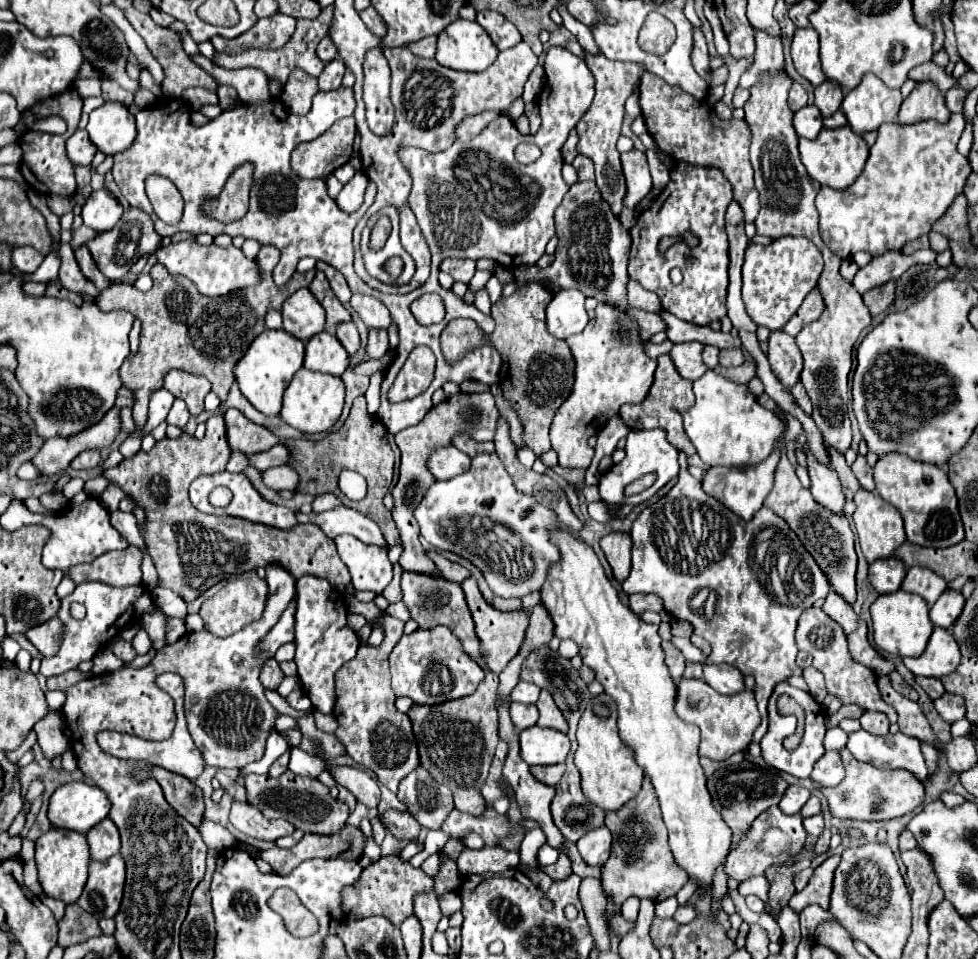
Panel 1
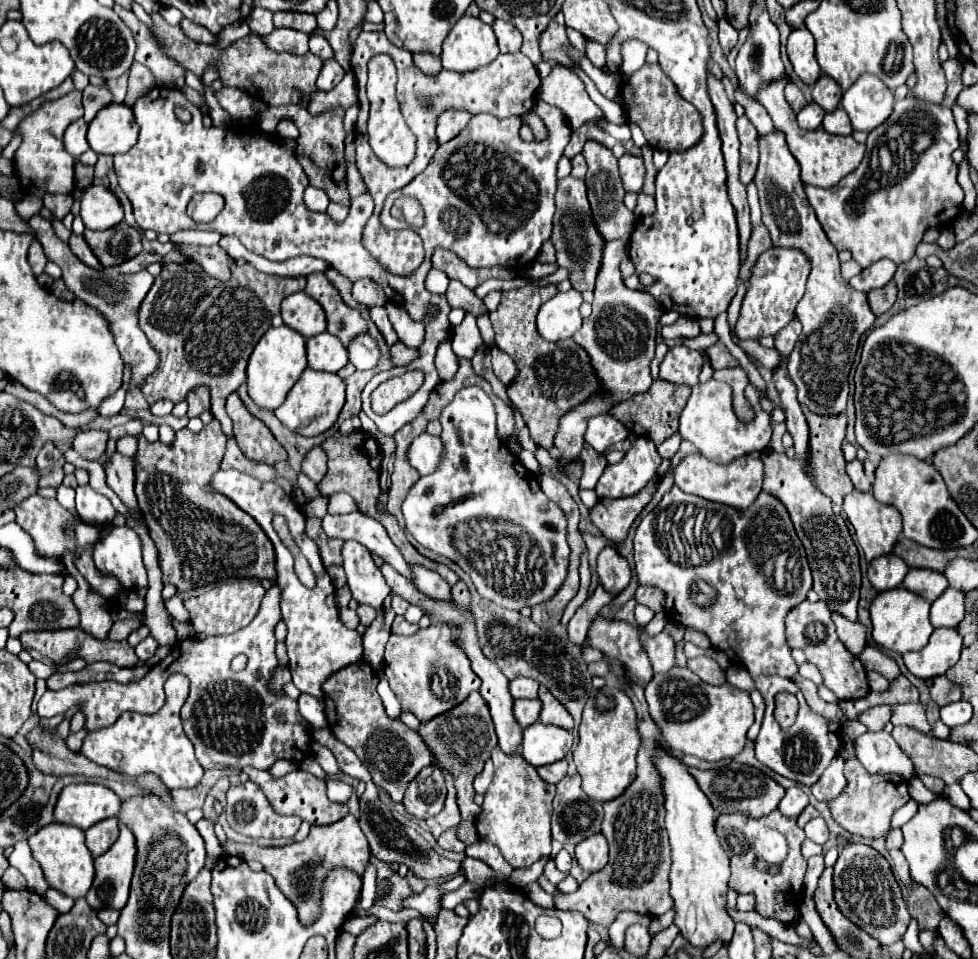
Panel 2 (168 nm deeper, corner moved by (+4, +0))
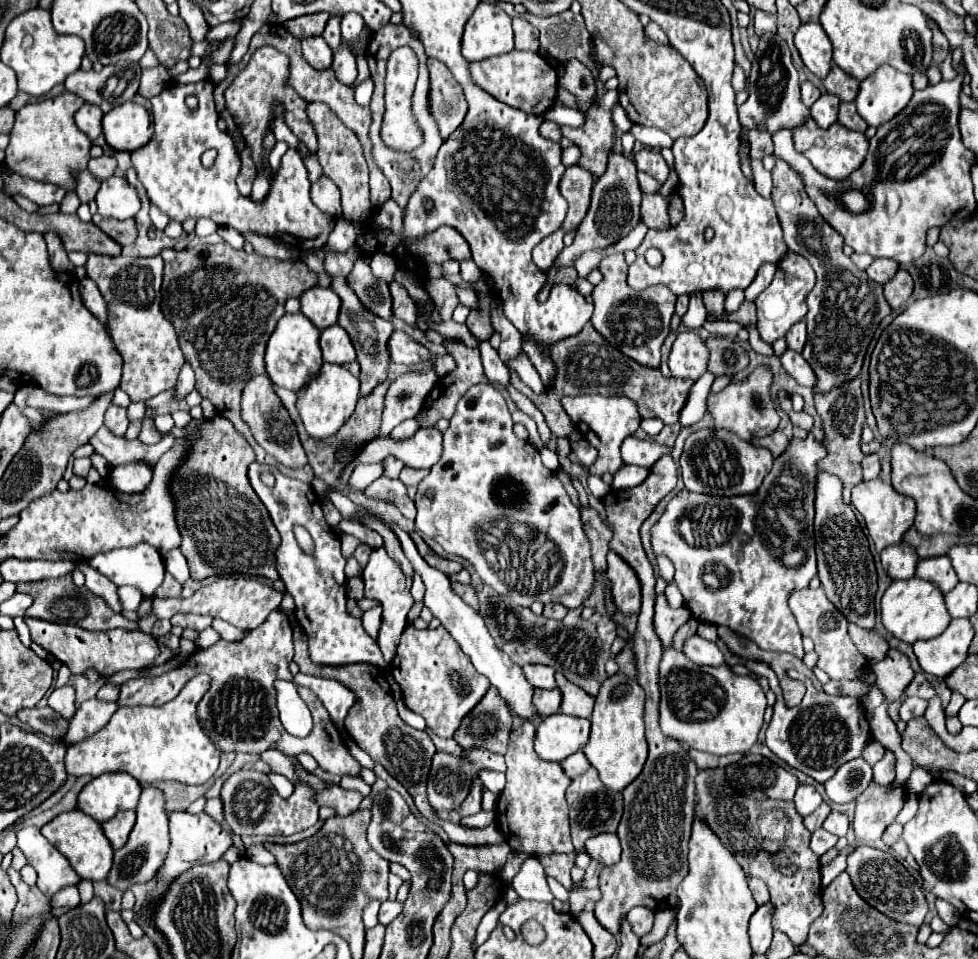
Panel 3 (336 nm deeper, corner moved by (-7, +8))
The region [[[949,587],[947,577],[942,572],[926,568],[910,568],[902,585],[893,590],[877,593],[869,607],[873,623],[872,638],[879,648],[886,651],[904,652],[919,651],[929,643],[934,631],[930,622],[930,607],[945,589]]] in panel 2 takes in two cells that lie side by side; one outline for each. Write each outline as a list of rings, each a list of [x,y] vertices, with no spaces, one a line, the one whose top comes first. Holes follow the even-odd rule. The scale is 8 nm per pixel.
[[[910,568],[903,579],[902,587],[923,596],[932,603],[949,587],[947,577],[942,572],[926,568]]]
[[[902,585],[893,590],[877,593],[869,607],[871,622],[873,623],[872,638],[879,648],[886,651],[904,652],[919,651],[929,643],[931,633],[934,631],[930,622],[929,603],[923,596],[909,592]]]

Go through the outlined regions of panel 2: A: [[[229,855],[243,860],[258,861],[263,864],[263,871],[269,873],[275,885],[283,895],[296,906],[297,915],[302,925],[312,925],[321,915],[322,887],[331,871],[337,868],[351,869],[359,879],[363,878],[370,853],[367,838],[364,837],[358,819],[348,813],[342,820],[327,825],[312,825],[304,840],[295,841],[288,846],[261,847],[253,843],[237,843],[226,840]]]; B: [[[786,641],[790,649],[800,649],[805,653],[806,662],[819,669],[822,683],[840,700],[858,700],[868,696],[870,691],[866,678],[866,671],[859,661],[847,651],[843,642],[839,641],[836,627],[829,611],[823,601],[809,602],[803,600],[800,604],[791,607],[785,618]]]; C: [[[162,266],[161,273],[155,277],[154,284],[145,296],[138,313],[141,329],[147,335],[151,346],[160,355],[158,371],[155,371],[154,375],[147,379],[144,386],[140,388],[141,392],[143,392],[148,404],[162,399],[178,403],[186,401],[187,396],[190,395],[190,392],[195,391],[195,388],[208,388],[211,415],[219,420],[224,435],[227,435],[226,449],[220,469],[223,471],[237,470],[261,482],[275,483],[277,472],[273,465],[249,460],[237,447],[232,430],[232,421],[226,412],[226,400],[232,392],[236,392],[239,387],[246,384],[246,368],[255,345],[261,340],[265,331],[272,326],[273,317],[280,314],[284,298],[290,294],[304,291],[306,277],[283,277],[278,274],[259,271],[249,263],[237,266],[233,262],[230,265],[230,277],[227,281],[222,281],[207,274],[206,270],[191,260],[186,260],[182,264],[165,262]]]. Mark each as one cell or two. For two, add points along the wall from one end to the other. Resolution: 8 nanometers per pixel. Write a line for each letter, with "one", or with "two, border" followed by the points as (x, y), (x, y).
A: one
B: one
C: one

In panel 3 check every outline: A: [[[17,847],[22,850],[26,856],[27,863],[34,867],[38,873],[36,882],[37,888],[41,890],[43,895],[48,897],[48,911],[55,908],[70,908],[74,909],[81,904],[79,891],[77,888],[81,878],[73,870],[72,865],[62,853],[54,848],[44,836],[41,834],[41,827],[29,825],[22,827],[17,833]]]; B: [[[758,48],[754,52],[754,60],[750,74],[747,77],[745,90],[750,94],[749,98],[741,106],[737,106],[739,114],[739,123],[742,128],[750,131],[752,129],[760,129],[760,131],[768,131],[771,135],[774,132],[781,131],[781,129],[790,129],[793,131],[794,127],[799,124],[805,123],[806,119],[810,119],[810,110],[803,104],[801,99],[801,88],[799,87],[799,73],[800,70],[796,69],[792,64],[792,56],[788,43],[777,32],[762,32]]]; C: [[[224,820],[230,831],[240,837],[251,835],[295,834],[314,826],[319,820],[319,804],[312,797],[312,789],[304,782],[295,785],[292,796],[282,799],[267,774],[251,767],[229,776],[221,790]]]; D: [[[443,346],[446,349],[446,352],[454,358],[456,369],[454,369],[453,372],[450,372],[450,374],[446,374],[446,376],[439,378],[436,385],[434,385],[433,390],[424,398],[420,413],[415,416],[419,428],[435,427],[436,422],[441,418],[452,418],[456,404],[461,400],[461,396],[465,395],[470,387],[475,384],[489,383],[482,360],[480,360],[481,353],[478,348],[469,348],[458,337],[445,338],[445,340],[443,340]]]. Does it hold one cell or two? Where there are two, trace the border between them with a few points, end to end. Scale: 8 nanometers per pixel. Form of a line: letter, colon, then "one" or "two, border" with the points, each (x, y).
A: two, border (76, 885), (68, 885), (48, 898)
B: one
C: one
D: one

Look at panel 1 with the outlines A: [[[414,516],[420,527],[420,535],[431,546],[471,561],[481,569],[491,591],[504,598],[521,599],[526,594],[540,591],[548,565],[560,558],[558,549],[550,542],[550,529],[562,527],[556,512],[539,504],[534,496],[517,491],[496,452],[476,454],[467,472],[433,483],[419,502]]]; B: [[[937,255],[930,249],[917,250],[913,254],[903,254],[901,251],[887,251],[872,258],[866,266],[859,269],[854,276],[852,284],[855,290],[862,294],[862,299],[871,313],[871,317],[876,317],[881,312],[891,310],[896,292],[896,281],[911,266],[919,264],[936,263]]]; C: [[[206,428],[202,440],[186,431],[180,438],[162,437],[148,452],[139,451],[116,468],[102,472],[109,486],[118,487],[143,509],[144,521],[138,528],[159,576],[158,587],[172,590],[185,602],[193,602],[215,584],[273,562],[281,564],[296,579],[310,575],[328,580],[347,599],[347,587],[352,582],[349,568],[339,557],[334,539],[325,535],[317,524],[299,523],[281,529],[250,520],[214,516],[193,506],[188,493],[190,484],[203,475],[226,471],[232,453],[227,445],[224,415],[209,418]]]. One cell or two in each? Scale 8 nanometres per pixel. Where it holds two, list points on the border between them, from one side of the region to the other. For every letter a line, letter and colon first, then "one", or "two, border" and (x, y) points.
A: one
B: two, border (895, 281), (889, 280), (871, 287), (862, 295)
C: one

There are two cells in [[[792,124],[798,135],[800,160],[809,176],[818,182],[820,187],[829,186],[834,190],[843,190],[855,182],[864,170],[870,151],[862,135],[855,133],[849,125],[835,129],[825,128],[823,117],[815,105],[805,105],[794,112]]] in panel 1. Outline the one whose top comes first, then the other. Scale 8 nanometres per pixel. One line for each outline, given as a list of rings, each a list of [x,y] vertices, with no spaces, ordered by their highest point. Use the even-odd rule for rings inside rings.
[[[805,105],[793,113],[792,124],[798,137],[815,140],[823,129],[823,117],[815,105]]]
[[[849,125],[835,129],[823,127],[815,140],[798,137],[800,160],[809,176],[818,182],[820,187],[829,186],[834,190],[843,190],[855,182],[864,170],[869,151],[863,136],[855,133]]]

